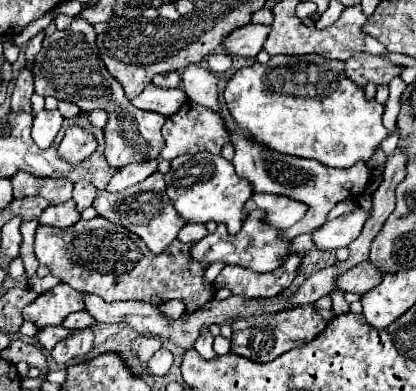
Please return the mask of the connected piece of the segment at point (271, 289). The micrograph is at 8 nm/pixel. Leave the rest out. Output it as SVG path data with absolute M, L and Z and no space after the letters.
M287 255L283 265L269 273L257 273L247 271L243 267L223 267L223 271L215 279L215 287L223 289L227 287L233 295L241 295L245 299L267 299L275 297L277 293L285 291L297 273L297 267L301 263L299 255Z

